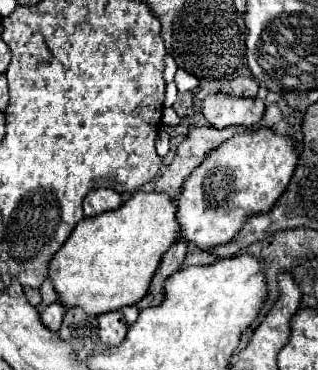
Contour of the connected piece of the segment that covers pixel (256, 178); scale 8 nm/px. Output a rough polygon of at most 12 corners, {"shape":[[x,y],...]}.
{"shape":[[291,136],[221,142],[177,200],[183,238],[227,244],[271,210],[297,166]]}

